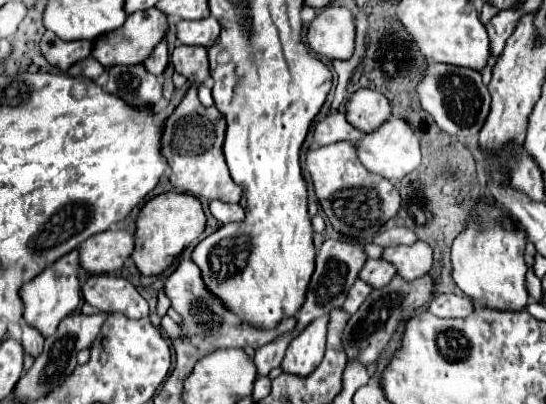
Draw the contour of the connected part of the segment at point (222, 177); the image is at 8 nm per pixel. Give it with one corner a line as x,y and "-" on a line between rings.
191,86
177,106
177,110
165,120
161,152
171,166
171,186
179,192
221,200
221,202
239,202
241,188
231,180
227,162
223,158
223,140
225,140
225,116
215,106
203,106
197,98
197,86

